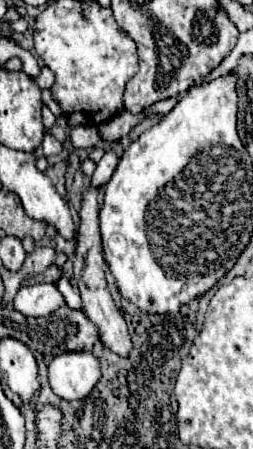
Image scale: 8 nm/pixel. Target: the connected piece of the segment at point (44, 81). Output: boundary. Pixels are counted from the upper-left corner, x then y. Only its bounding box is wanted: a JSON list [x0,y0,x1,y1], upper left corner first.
[35,67,55,89]

